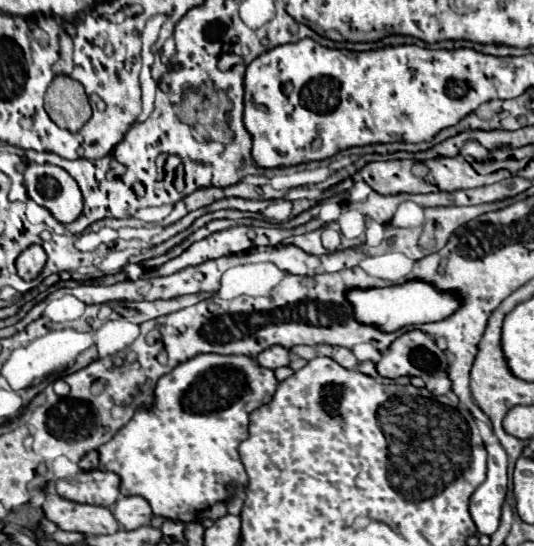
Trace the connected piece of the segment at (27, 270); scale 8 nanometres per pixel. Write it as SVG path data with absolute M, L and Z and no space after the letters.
M34 244L34 246L28 246L18 258L16 258L16 270L18 270L18 276L24 278L24 280L34 280L42 268L46 264L46 252L42 246Z

